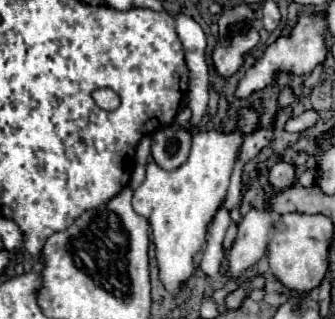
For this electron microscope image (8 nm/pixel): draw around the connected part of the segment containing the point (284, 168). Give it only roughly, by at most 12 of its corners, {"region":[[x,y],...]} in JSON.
{"region":[[276,162],[270,168],[270,186],[282,190],[294,184],[294,166]]}

